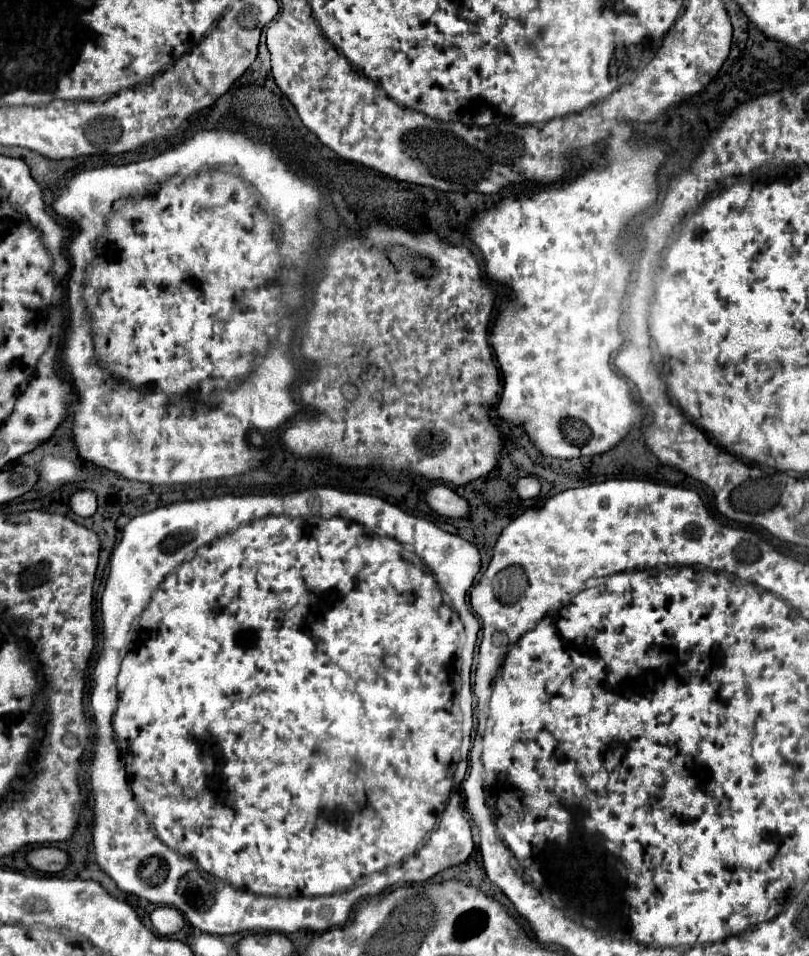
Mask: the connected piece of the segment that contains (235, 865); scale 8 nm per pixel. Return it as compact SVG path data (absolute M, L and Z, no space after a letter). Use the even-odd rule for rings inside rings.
M313 487L313 489L305 489L305 491L297 491L297 493L291 493L291 495L252 495L252 494L247 494L247 495L221 495L221 497L211 497L211 499L195 499L195 501L181 501L181 503L171 503L171 505L165 505L165 507L157 507L157 509L153 509L153 511L149 511L149 513L143 513L143 515L139 515L139 517L135 517L135 519L131 519L131 521L129 521L129 523L127 523L127 527L125 527L125 529L123 529L123 537L121 537L121 543L119 543L119 545L117 545L117 547L115 547L115 549L113 549L113 553L111 553L111 561L109 561L109 577L107 577L107 583L105 583L105 591L103 591L103 597L101 597L101 617L103 617L103 635L105 635L105 643L103 643L103 653L101 653L101 655L99 655L99 659L97 659L97 665L95 665L95 669L93 669L93 689L91 689L91 707L93 707L93 719L95 719L95 727L97 727L97 749L95 749L95 757L93 757L93 761L91 761L91 787L93 787L93 795L95 795L95 805L93 805L93 813L95 813L95 825L93 825L93 845L95 845L95 859L97 859L97 863L99 863L99 867L101 867L101 869L103 869L103 871L105 871L105 873L107 873L107 875L109 875L109 877L111 877L111 879L113 879L113 881L115 881L115 883L117 883L117 887L119 887L119 889L121 889L121 891L125 891L125 893L133 893L133 895L137 895L137 897L143 897L143 899L147 899L147 901L151 901L151 903L157 903L157 905L171 905L171 907L175 907L175 909L177 909L177 911L181 911L181 913L183 913L183 915L185 915L185 917L187 917L187 919L189 919L189 923L191 923L191 925L193 925L193 927L197 927L197 929L201 929L201 931L205 931L205 933L211 933L211 935L231 935L231 933L247 933L247 931L253 931L253 933L273 933L273 931L277 931L277 933L293 933L293 931L299 931L299 929L311 929L311 931L327 931L327 929L331 929L331 927L335 927L335 926L339 926L339 925L343 925L343 923L345 923L345 921L347 921L347 917L349 917L349 913L351 913L351 909L353 909L353 907L355 907L355 903L357 903L357 901L359 901L359 899L361 899L361 897L369 897L369 895L377 895L377 893L381 893L381 891L383 891L383 889L387 889L387 887L393 887L393 885L399 885L399 883L423 883L423 881L427 881L427 879L431 879L431 877L433 877L433 875L437 875L437 873L441 873L441 871L443 871L443 869L447 869L447 867L451 867L451 865L459 865L459 863L463 863L463 861L467 861L467 857L469 857L469 855L471 855L471 851L473 851L473 839L471 839L471 821L469 821L469 817L467 817L467 811L465 811L465 801L463 801L463 797L461 797L461 793L459 793L459 791L457 791L457 789L455 789L455 791L453 791L453 793L451 793L451 785L453 785L453 781L451 781L451 775L453 775L453 773L455 773L455 767L457 767L457 763L459 763L459 749L461 749L461 751L463 751L463 755L461 755L461 763L459 763L459 767L457 767L457 773L455 773L455 787L459 787L459 783L461 783L461 779L463 779L463 775L465 775L465 774L466 774L466 772L467 772L467 768L468 768L468 755L469 755L469 748L470 748L470 746L471 746L471 737L470 737L470 733L471 733L471 732L470 732L470 729L472 729L472 725L473 725L473 709L472 709L472 695L471 695L471 680L470 680L470 679L469 679L469 678L470 678L470 673L467 673L467 671L469 671L469 669L471 669L471 661L473 661L473 651L475 651L475 641L477 641L477 633L479 633L479 621L477 621L477 619L475 619L475 617L473 617L473 615L471 615L471 613L469 613L469 609L467 609L467 605L465 605L465 595L467 595L467 589L469 589L469 587L471 587L471 585L473 585L473 579L475 579L475 575L477 575L477 573L479 573L479 569L481 569L481 559L479 559L479 551L477 551L477 549L475 549L475 547L471 547L471 545L469 545L469 547L467 547L467 543L465 543L465 539L461 539L461 537L457 537L457 535L451 535L451 533L447 533L447 531L443 531L443 529L439 529L439 527L437 527L437 525L433 525L433 523L431 523L431 521L427 521L427 519L421 519L421 517L413 517L413 515L407 515L407 513L405 513L405 511L401 511L401 509L399 509L399 507L395 507L395 505L391 505L391 503L387 503L387 501L383 501L383 499L379 499L379 497L375 497L375 495L361 495L361 493L343 493L343 491L339 491L339 489L333 489L333 487ZM193 553L195 553L195 557L193 557L193 559L191 559L191 561L183 561L183 559L187 559L187 557L189 557L189 555L193 555ZM441 813L443 813L443 817L441 817L441 823L439 823L439 827L437 827L437 829L435 829L435 831L431 831L431 829L433 829L433 825L435 825L435 821L437 821L437 817L439 817L439 815L441 815Z

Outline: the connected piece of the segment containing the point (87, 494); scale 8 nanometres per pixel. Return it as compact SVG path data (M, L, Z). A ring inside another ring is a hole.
M77 491L71 499L69 499L71 511L79 517L91 517L97 509L97 497L93 491Z

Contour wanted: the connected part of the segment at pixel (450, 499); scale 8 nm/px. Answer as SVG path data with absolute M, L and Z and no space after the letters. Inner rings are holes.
M435 485L427 491L427 503L433 511L437 511L443 517L451 519L465 519L469 517L469 503L459 497L451 487L447 485Z

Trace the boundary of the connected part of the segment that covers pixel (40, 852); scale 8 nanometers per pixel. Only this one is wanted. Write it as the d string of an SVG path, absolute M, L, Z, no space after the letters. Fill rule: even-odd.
M39 847L27 853L27 863L43 873L59 873L71 863L71 859L59 847Z

